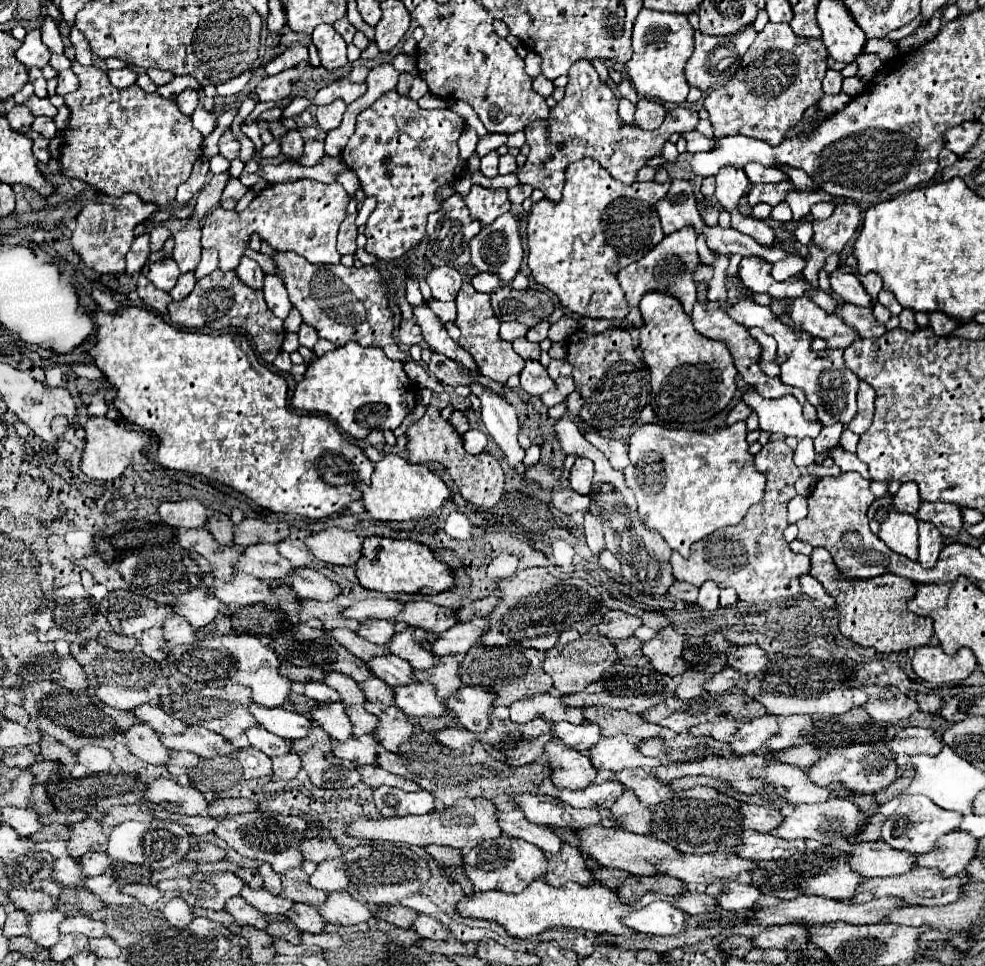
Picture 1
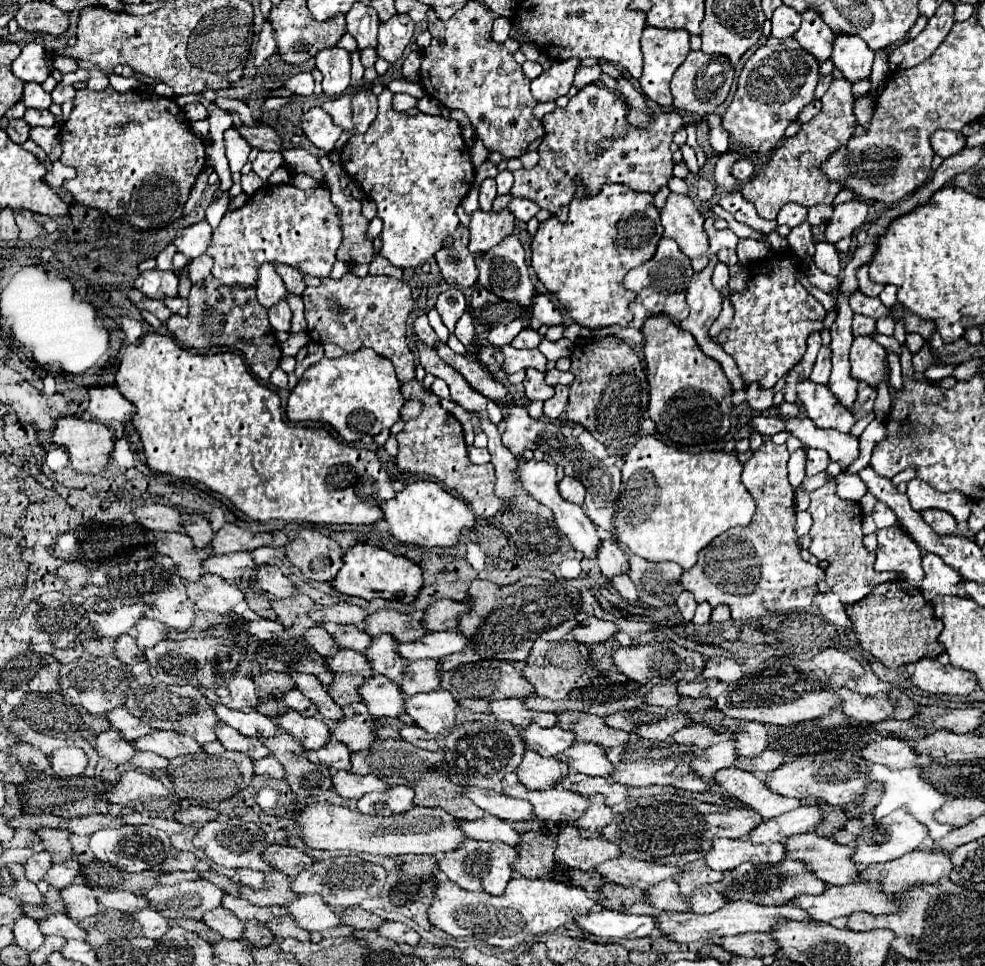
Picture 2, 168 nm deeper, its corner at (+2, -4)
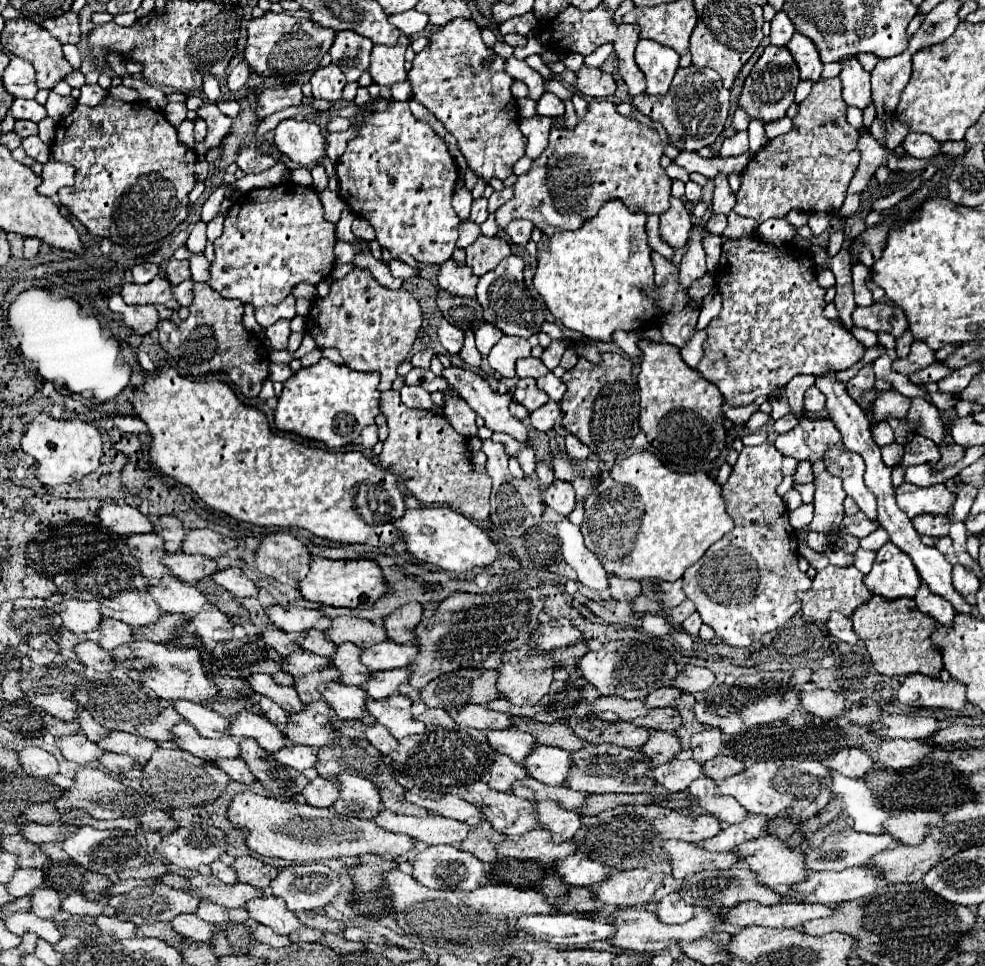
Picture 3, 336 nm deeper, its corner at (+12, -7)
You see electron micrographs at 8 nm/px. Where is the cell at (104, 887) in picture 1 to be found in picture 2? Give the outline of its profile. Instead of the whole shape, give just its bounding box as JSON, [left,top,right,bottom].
[62,885,100,919]

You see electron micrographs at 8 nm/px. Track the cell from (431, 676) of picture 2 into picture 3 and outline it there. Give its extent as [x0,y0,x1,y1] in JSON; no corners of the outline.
[366,668,408,700]

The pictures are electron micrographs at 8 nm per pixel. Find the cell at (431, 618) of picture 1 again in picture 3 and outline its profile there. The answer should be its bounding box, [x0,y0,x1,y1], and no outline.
[326,616,386,648]

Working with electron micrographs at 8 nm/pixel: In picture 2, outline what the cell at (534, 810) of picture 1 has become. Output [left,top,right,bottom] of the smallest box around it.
[466,787,534,821]

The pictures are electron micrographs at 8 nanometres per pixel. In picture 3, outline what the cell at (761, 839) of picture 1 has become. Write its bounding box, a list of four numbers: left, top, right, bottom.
[664,840,738,878]

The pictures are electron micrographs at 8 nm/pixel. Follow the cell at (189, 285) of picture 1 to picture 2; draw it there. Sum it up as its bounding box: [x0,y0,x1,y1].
[164,295,188,315]

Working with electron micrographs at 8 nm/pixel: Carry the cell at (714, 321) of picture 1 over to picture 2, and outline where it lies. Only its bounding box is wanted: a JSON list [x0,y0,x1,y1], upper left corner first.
[680,255,746,389]

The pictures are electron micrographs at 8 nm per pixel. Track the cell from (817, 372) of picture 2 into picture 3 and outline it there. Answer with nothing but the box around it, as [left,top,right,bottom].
[804,386,824,412]

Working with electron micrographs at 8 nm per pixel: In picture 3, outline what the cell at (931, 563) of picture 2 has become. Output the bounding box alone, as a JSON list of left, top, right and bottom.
[914,582,956,626]

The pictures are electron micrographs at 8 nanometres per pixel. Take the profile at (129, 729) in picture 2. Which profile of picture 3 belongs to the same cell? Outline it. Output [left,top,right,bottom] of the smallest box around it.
[74,710,108,742]

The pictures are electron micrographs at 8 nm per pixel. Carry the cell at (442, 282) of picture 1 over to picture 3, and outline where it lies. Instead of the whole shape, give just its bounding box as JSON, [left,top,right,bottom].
[438,320,464,356]

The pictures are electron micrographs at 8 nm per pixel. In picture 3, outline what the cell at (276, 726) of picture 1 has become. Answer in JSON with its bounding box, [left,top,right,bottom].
[174,700,228,738]

